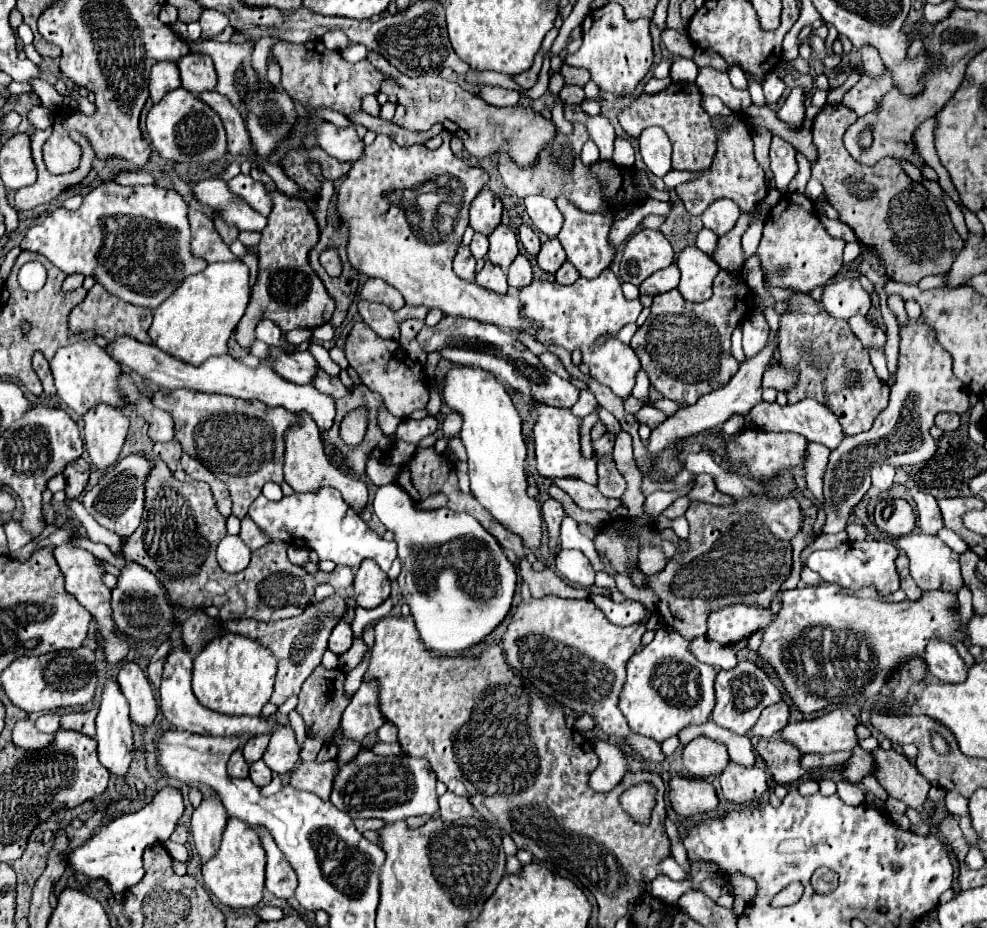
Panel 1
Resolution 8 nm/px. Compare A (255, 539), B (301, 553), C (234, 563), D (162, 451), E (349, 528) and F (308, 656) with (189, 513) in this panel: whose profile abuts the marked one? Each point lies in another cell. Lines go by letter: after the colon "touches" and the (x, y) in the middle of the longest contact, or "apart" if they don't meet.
A: touches (262, 545)
B: touches (290, 560)
C: touches (221, 567)
D: touches (164, 462)
E: touches (281, 540)
F: touches (268, 621)

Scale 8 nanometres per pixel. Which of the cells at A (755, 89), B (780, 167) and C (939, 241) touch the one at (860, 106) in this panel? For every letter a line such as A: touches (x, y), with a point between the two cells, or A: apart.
A: apart
B: apart
C: touches (851, 109)

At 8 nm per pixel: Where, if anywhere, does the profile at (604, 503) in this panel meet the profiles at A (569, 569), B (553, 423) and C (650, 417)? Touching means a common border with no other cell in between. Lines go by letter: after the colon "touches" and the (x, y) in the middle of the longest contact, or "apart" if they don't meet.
A: apart
B: touches (574, 478)
C: apart

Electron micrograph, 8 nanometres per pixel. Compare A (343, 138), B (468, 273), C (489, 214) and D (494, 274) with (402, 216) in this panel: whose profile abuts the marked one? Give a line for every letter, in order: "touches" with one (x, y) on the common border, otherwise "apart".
A: touches (361, 154)
B: touches (455, 272)
C: touches (471, 202)
D: touches (490, 290)

